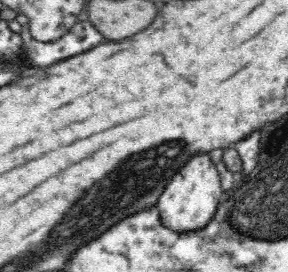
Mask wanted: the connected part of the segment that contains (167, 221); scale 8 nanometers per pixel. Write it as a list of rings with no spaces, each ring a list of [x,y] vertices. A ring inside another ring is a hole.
[[[209,155],[195,156],[187,166],[183,168],[183,176],[175,178],[173,184],[169,184],[163,194],[159,196],[159,216],[163,226],[175,234],[187,234],[207,228],[207,224],[215,218],[215,212],[221,204],[223,189],[220,185],[220,175],[216,166],[211,163]]]

